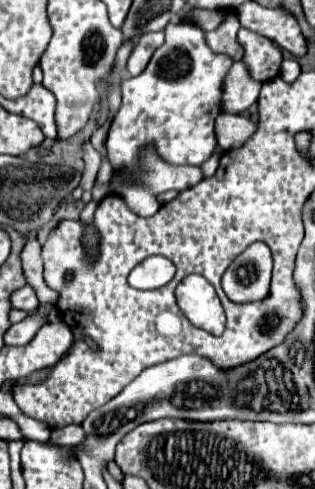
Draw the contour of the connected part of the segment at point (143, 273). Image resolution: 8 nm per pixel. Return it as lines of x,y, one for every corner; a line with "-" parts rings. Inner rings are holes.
151,256
141,262
131,274
129,284
139,284
139,288
159,288
165,286
175,276
175,266
163,256

